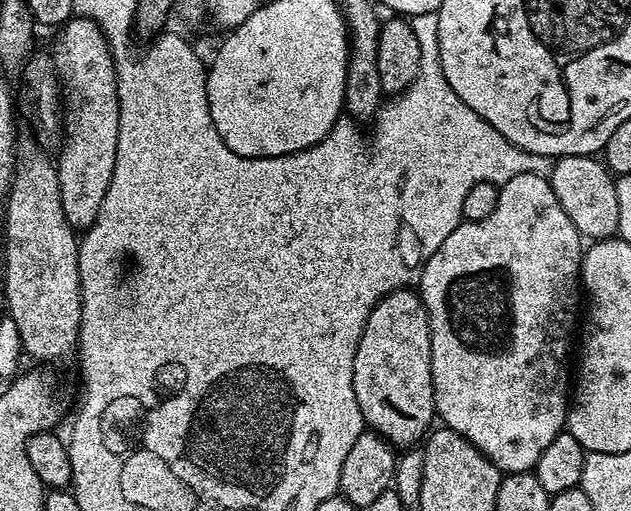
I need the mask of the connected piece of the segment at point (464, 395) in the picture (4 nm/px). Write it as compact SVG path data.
M518 174L513 180L499 186L497 208L485 220L460 222L445 239L445 244L429 256L418 275L417 293L425 304L425 312L429 316L429 332L431 333L431 367L433 368L433 392L435 393L435 413L444 427L457 432L469 444L473 444L500 472L508 474L526 474L534 471L537 460L541 460L541 452L553 444L558 434L564 433L567 424L567 408L569 405L569 374L563 367L563 361L571 350L571 333L575 330L575 313L579 310L579 294L581 298L581 267L583 265L584 239L573 228L573 220L565 216L565 208L557 201L557 192L553 192L550 181L541 174Z

